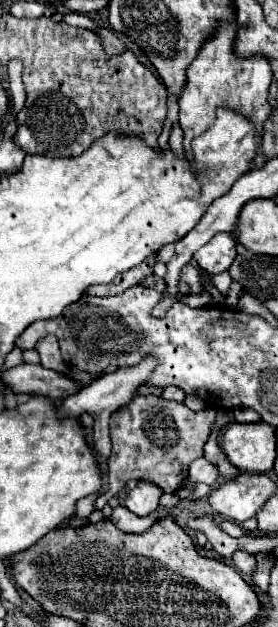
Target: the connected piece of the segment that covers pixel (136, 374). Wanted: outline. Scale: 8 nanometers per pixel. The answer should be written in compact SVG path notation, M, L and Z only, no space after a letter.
M145 357L139 365L119 367L119 371L103 375L97 381L93 381L91 385L83 387L79 393L59 401L61 403L61 407L59 407L61 415L81 415L83 411L87 411L87 413L91 413L95 417L95 453L101 459L107 459L109 449L112 448L111 439L109 439L109 417L111 417L111 413L115 413L117 409L121 409L123 405L127 405L135 397L137 389L143 387L147 383L147 379L151 377L151 373L155 371L155 365L157 365L155 357Z

